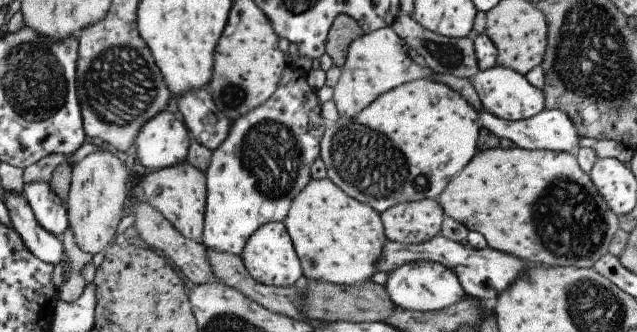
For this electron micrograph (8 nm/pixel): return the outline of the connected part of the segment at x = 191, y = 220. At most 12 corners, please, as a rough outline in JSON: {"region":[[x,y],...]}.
{"region":[[185,160],[140,172],[145,200],[201,243],[204,172]]}

